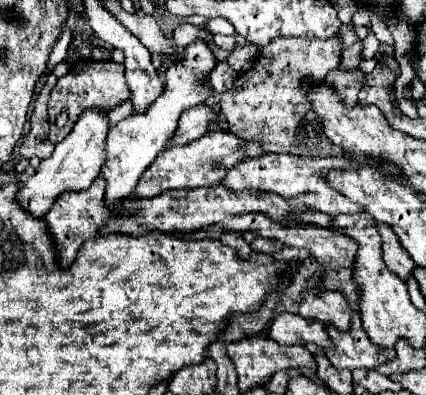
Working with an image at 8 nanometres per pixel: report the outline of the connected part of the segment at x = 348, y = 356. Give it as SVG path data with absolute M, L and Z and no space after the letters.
M352 313L352 327L348 333L328 327L328 335L334 343L334 349L324 349L326 357L336 369L376 369L382 363L388 363L396 357L394 349L378 347L362 329L360 313Z

